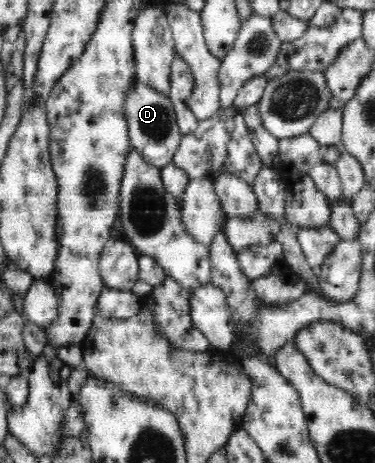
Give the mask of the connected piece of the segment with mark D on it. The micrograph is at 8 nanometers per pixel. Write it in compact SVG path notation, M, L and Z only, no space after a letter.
M141 82L132 83L124 95L123 116L127 119L127 134L133 151L137 151L150 165L163 168L173 160L184 135L178 127L172 100L162 91L153 90Z

